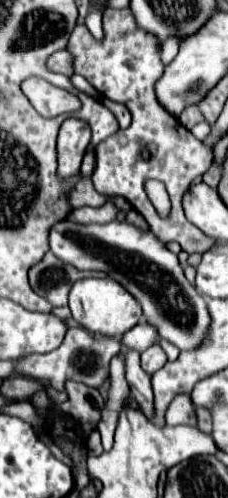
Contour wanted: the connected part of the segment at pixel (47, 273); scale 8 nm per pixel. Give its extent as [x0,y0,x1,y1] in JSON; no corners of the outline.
[29,251,105,307]

